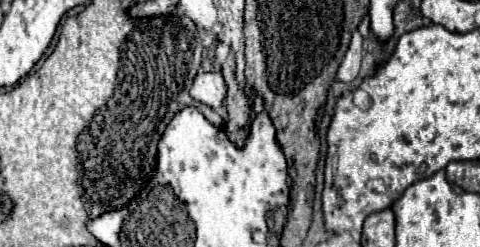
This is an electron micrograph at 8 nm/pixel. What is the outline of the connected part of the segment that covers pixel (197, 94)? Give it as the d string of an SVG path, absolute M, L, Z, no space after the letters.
M200 72L194 78L190 96L196 102L202 102L214 110L218 110L226 98L226 84L220 72Z

